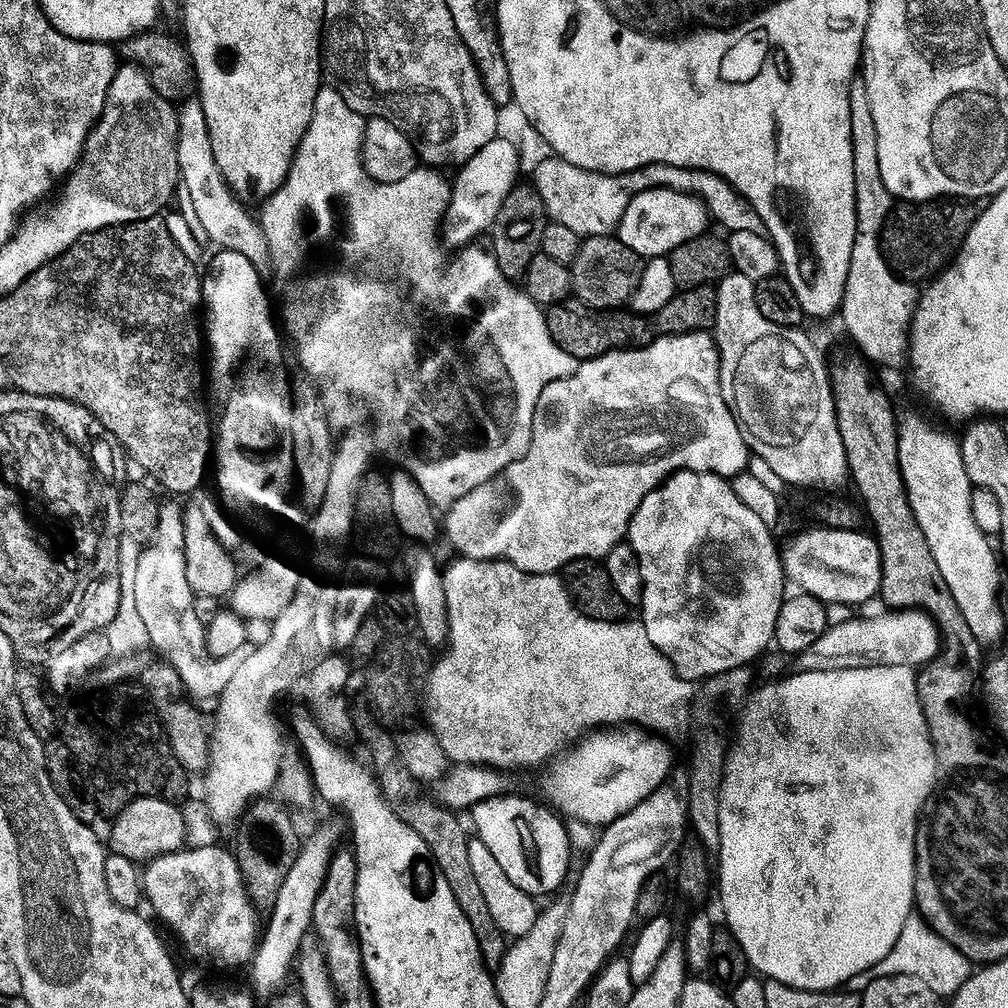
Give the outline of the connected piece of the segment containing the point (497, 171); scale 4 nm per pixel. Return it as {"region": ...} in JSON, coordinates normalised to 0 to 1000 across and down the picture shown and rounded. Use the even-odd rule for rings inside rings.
{"region":[[[494,133],[470,157],[466,157],[460,163],[455,164],[452,180],[446,183],[444,195],[444,209],[438,219],[438,236],[444,243],[464,244],[469,241],[471,234],[476,234],[485,229],[506,188],[514,181],[512,175],[516,171],[516,155],[512,147],[500,136]]]}

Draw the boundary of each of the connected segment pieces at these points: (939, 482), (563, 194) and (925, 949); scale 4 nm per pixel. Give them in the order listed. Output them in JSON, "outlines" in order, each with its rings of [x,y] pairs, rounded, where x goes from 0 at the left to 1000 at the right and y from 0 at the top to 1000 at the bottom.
{"outlines":[[[[901,413],[892,418],[889,441],[903,506],[907,506],[911,522],[915,522],[915,530],[919,530],[919,542],[923,542],[923,550],[927,550],[927,558],[931,558],[931,566],[935,568],[938,581],[942,581],[942,590],[946,592],[946,597],[950,597],[950,605],[954,605],[962,626],[966,633],[970,633],[973,641],[990,638],[996,631],[996,603],[991,595],[992,560],[988,557],[989,545],[985,537],[966,516],[966,508],[963,506],[966,481],[956,465],[951,436],[913,413]]],[[[544,153],[533,165],[530,176],[541,211],[552,220],[567,225],[576,236],[610,231],[617,220],[617,212],[621,212],[621,204],[625,204],[630,194],[641,188],[669,187],[677,190],[698,192],[698,189],[706,188],[711,181],[712,176],[707,171],[697,171],[691,167],[674,167],[664,163],[643,163],[639,167],[617,173],[577,169],[577,165],[569,165],[548,153]]],[[[908,903],[901,908],[899,915],[895,915],[895,924],[891,926],[887,938],[883,938],[883,946],[863,961],[866,969],[899,966],[903,970],[912,970],[934,990],[943,990],[960,973],[965,963],[965,953],[957,950],[954,942],[946,942],[946,938],[931,928]]]]}

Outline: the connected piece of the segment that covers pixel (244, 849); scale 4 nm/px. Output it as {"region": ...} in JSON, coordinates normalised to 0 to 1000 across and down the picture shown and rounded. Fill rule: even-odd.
{"region":[[[261,790],[255,791],[243,802],[240,810],[235,814],[234,820],[234,841],[231,840],[230,846],[237,859],[237,867],[241,873],[242,882],[245,885],[246,893],[255,906],[267,906],[272,895],[275,893],[276,883],[279,882],[282,874],[283,862],[288,860],[292,851],[298,845],[300,835],[299,826],[296,827],[290,813],[286,808],[287,803],[275,793]],[[256,821],[266,823],[280,823],[280,857],[274,857],[255,837],[254,825]]]}

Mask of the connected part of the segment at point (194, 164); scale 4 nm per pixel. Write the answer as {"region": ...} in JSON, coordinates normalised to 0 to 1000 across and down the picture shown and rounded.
{"region":[[[187,97],[175,111],[175,152],[177,153],[178,182],[181,190],[185,193],[185,200],[192,204],[196,216],[204,228],[207,239],[218,248],[232,248],[248,256],[252,268],[260,272],[270,265],[268,244],[264,240],[264,232],[259,225],[259,219],[245,210],[238,195],[228,188],[218,172],[216,161],[212,161],[212,149],[208,149],[208,133],[204,129],[204,119],[200,113],[197,102]]]}

